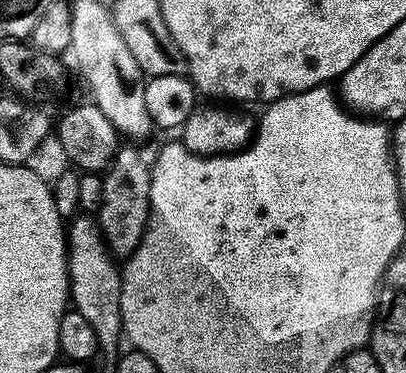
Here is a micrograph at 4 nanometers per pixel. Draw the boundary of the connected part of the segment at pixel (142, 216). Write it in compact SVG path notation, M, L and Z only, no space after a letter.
M118 146L113 162L109 164L103 175L103 201L99 212L99 228L107 247L117 257L132 255L143 237L149 220L150 168L147 166L147 159L144 159L133 147L136 146Z

